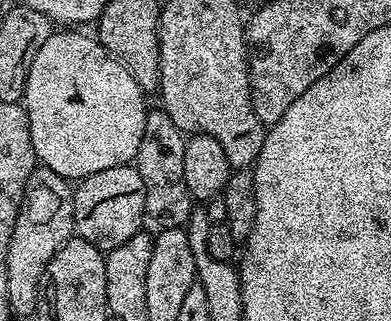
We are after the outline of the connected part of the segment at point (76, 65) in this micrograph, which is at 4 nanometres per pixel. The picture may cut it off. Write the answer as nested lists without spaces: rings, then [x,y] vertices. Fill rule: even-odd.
[[[57,29],[47,37],[47,41],[43,41],[43,49],[39,49],[39,53],[35,53],[35,61],[31,61],[31,69],[23,96],[23,106],[31,125],[31,145],[35,149],[40,166],[49,167],[55,173],[59,173],[64,179],[70,181],[86,179],[91,173],[103,173],[103,169],[115,169],[132,164],[139,153],[140,142],[143,141],[144,123],[147,114],[147,106],[145,107],[147,95],[146,92],[141,90],[140,85],[135,81],[135,77],[131,77],[131,73],[127,69],[123,69],[123,65],[119,65],[119,61],[115,61],[115,57],[111,57],[92,34],[89,34],[90,36],[84,35],[81,31],[84,30]]]

